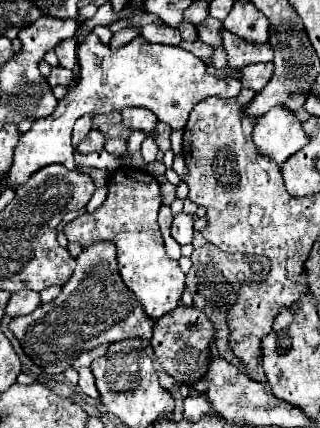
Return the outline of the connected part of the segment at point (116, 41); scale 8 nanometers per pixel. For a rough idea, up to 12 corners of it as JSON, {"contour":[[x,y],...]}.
{"contour":[[123,28],[113,34],[109,46],[119,48],[139,34],[139,30]]}

